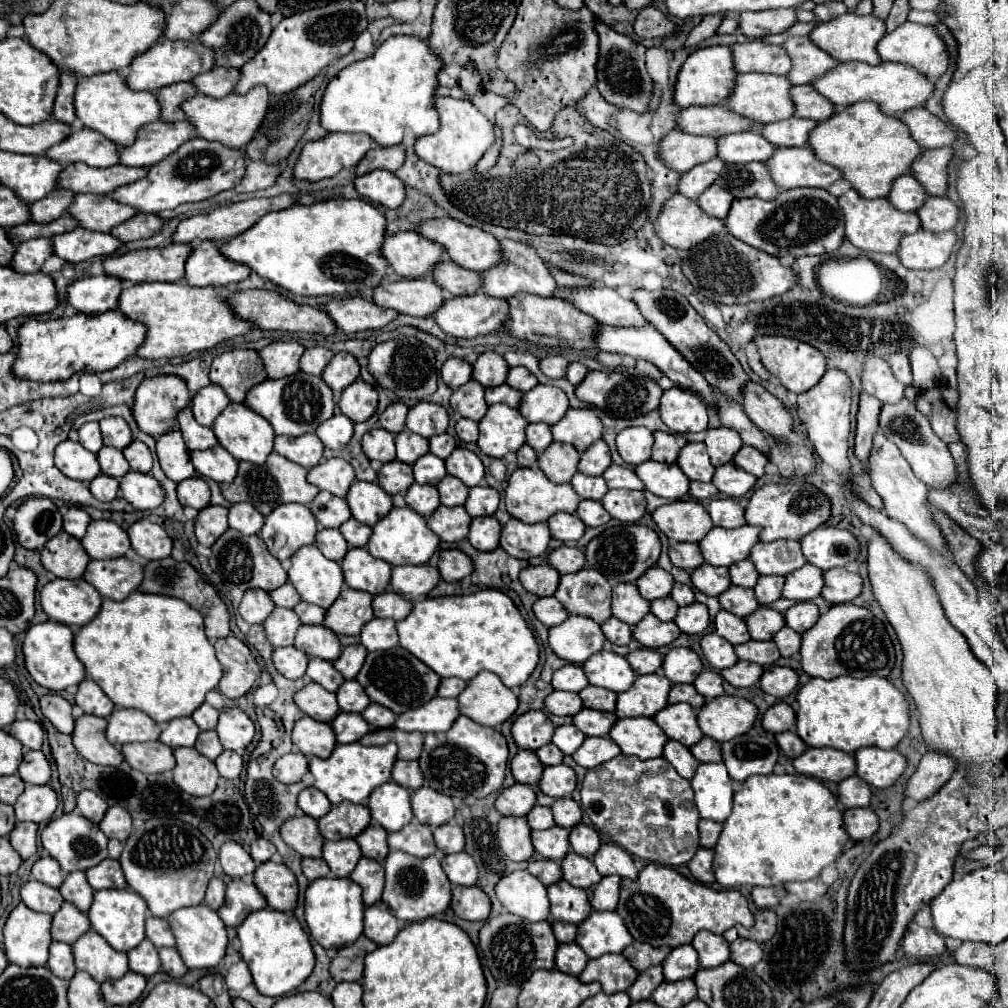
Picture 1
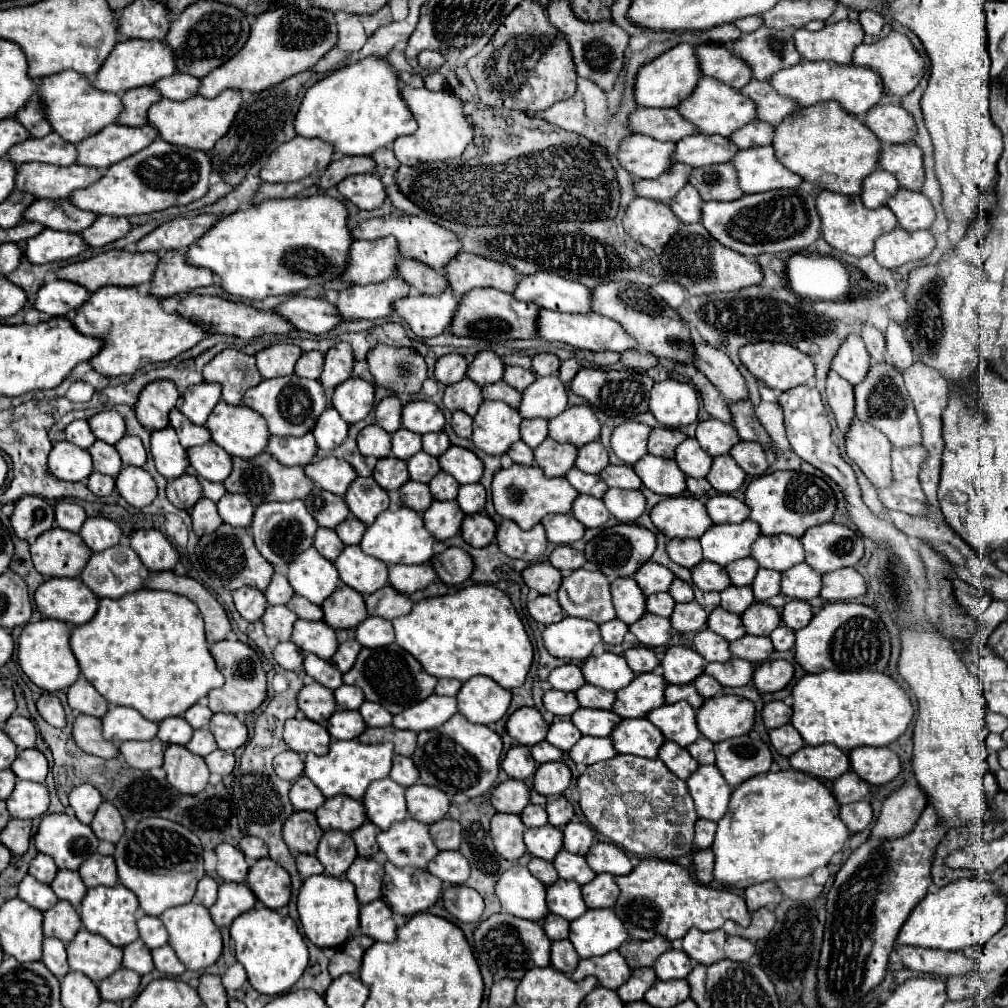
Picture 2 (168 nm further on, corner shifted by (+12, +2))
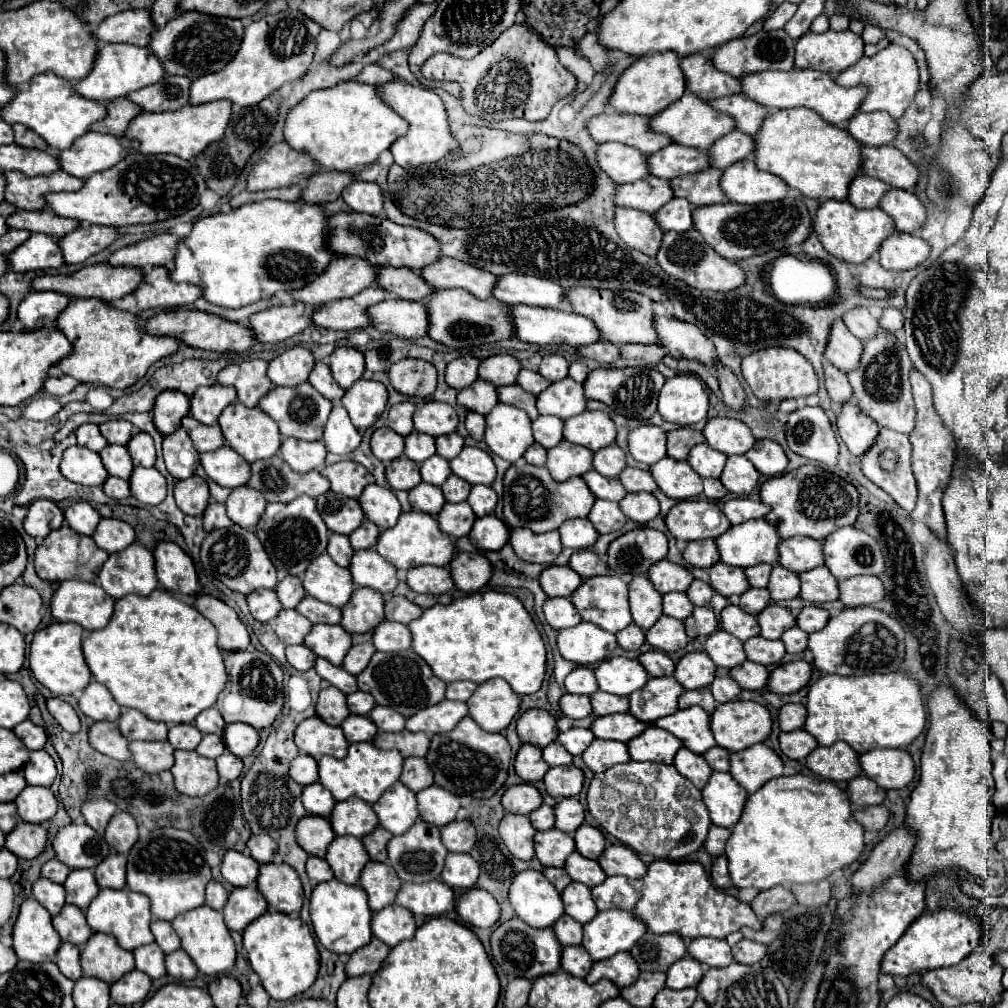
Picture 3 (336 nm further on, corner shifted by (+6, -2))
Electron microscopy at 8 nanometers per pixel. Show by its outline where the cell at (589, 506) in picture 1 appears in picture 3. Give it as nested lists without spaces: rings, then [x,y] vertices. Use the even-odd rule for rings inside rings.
[[[598,500],[594,504],[588,520],[596,526],[596,530],[600,534],[616,532],[616,530],[620,530],[628,522],[628,518],[620,510],[620,506],[616,502],[608,502],[608,500]]]

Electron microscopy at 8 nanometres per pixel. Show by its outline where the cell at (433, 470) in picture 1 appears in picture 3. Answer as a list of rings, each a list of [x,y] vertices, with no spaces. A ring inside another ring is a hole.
[[[434,454],[434,456],[428,458],[428,460],[424,460],[424,462],[420,464],[420,470],[422,470],[422,480],[428,482],[428,484],[432,482],[434,486],[442,486],[442,484],[446,482],[446,478],[452,474],[448,460],[444,460],[444,458],[438,456],[438,454]],[[434,480],[444,480],[444,482],[434,482]]]

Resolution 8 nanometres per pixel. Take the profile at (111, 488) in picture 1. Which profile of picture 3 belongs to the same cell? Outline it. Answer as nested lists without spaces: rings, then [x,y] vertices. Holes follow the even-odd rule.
[[[110,476],[104,482],[102,488],[104,488],[106,496],[116,498],[116,500],[122,500],[122,498],[130,496],[130,484],[128,484],[128,480],[122,480],[122,478],[116,478],[116,476]]]

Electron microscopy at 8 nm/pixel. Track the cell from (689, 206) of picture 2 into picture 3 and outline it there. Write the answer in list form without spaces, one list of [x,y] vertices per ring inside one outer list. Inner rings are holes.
[[[672,198],[654,214],[654,220],[664,232],[686,232],[688,228],[692,228],[692,210],[694,208],[690,206],[690,202],[684,202],[682,198]]]

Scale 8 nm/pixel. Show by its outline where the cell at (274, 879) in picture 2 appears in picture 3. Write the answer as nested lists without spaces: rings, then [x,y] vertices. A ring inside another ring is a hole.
[[[264,864],[258,874],[258,890],[268,900],[270,910],[284,914],[300,912],[304,904],[304,890],[296,870],[288,864]]]

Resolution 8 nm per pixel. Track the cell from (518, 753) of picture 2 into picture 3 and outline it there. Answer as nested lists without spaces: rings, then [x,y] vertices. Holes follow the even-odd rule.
[[[522,744],[518,754],[516,754],[516,762],[514,762],[516,774],[524,780],[524,782],[538,782],[544,778],[544,774],[548,772],[548,764],[542,758],[542,748],[540,746],[532,746],[532,744]]]

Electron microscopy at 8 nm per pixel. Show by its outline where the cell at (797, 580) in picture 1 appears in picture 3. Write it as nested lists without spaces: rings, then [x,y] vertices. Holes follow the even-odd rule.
[[[818,566],[814,570],[808,570],[800,574],[802,580],[802,592],[800,596],[808,602],[822,604],[822,602],[832,602],[838,600],[838,580],[832,578],[830,570],[826,566]],[[832,598],[832,600],[828,600]]]

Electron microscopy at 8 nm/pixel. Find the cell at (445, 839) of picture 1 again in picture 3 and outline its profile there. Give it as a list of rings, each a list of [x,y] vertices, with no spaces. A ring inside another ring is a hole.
[[[454,820],[442,828],[442,838],[450,852],[470,852],[476,842],[476,828],[470,820]]]

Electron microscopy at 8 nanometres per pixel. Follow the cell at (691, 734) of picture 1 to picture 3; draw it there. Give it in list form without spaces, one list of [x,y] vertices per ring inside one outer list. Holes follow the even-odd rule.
[[[700,706],[678,710],[668,718],[658,718],[654,724],[680,738],[682,744],[694,754],[704,754],[716,746],[710,732],[710,716]]]

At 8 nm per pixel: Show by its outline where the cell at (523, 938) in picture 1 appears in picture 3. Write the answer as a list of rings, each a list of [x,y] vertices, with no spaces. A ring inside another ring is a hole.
[[[512,918],[504,924],[500,924],[492,938],[492,958],[496,964],[502,966],[502,970],[514,978],[514,976],[522,976],[528,980],[536,980],[542,974],[552,974],[560,968],[560,954],[562,954],[562,946],[554,934],[552,928],[544,928],[544,930],[536,930],[530,928],[524,920],[520,918]]]

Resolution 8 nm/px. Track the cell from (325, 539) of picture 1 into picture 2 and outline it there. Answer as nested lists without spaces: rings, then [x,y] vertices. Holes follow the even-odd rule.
[[[318,528],[316,536],[314,536],[314,544],[312,544],[324,558],[328,558],[330,562],[334,562],[338,558],[338,554],[344,550],[342,540],[336,536],[334,530],[330,528]]]

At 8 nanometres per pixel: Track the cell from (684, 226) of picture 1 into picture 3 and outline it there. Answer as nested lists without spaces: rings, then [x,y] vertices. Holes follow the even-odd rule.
[[[616,208],[614,228],[630,248],[648,256],[656,256],[660,238],[664,236],[662,230],[656,230],[656,222],[652,222],[650,214],[632,208]]]

